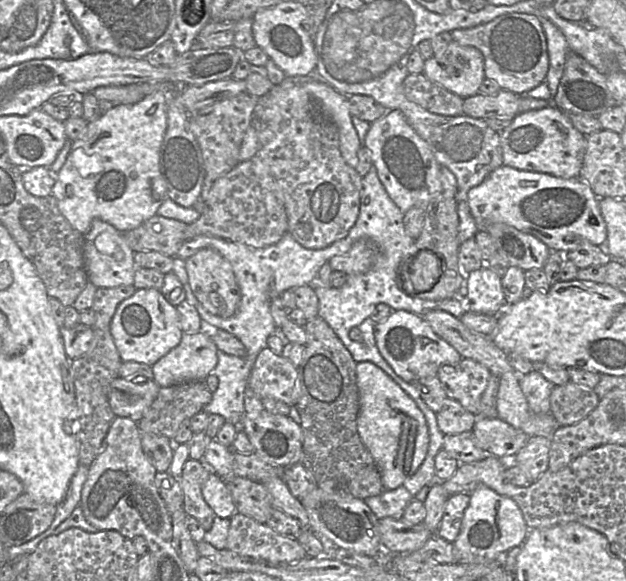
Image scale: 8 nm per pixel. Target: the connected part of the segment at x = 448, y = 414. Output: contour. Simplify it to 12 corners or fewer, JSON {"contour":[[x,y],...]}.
{"contour":[[446,398],[436,413],[444,435],[470,431],[476,416]]}

